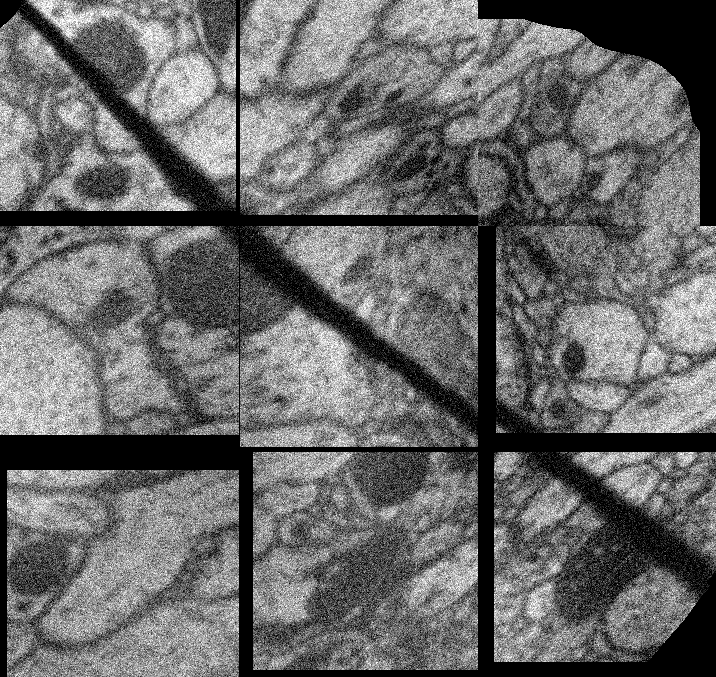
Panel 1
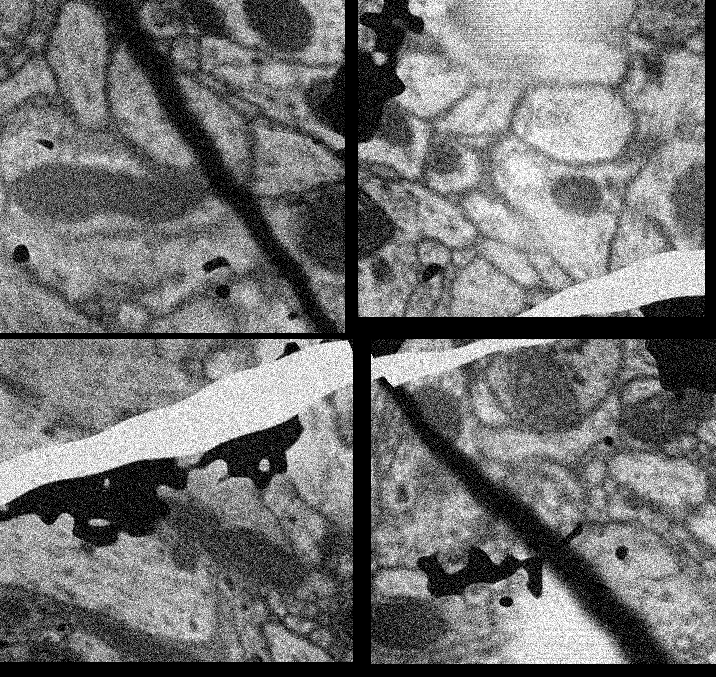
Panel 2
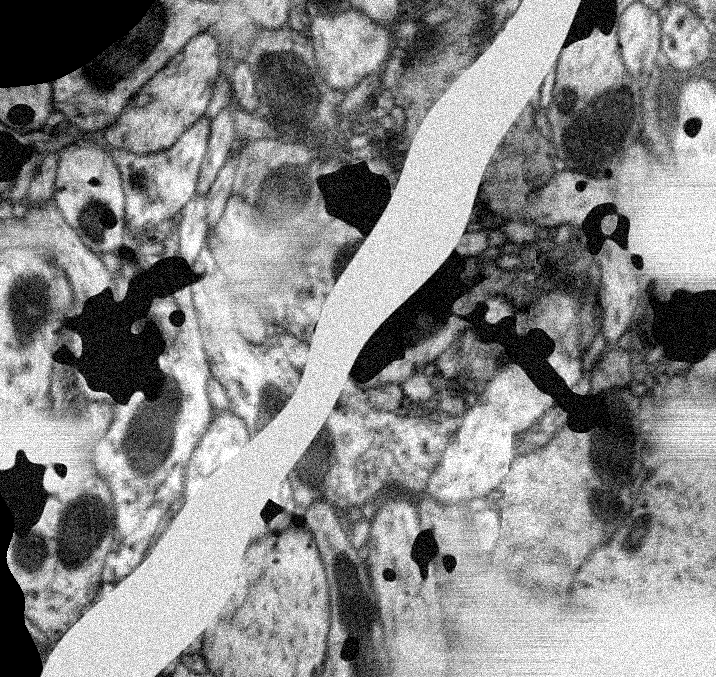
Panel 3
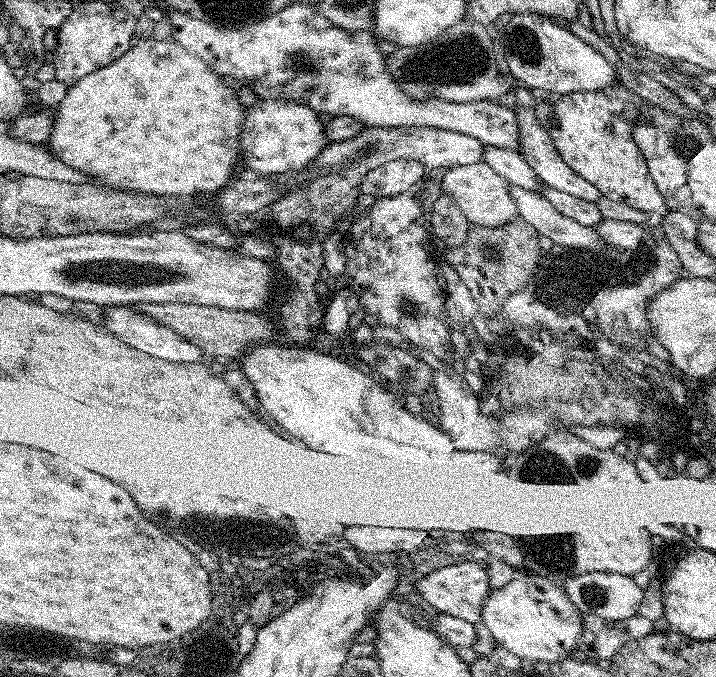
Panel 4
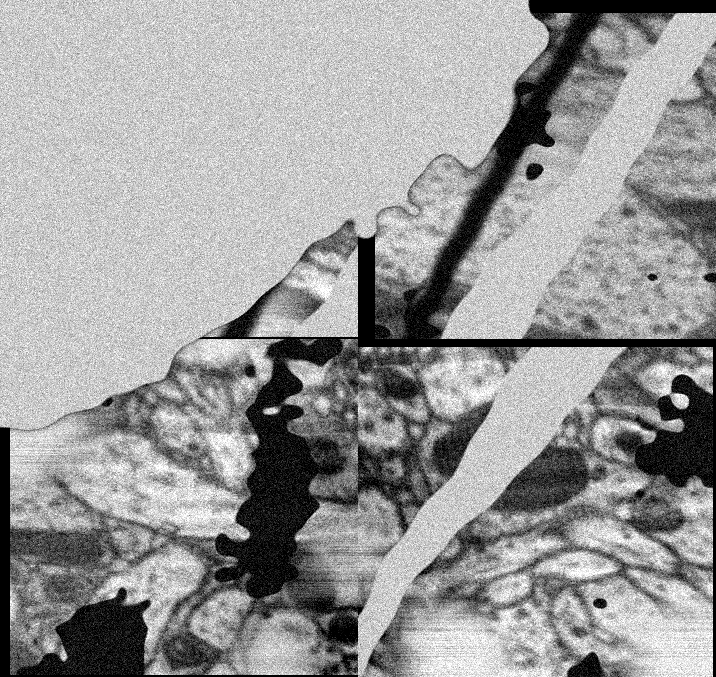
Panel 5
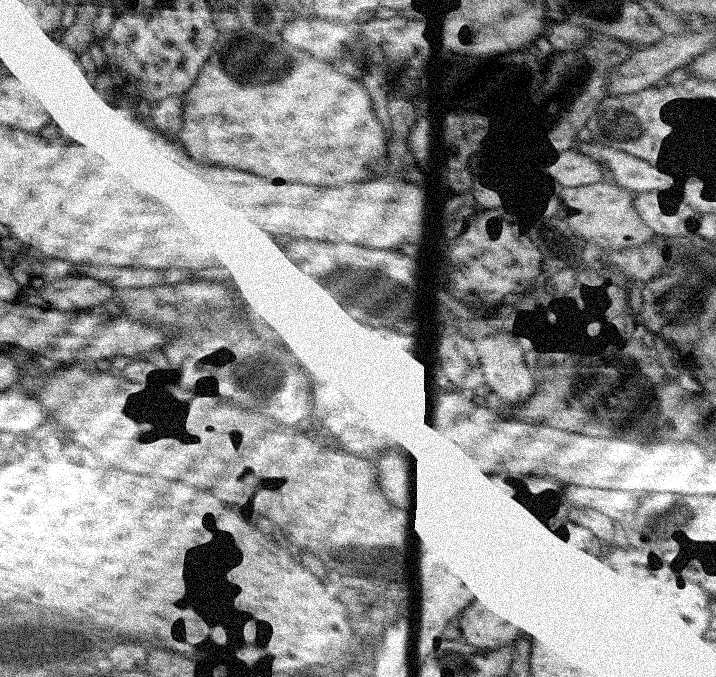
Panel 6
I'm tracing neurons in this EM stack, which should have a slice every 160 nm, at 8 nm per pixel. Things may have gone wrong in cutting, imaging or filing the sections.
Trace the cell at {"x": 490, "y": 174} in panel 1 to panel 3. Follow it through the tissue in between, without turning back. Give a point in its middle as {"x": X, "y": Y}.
{"x": 345, "y": 46}

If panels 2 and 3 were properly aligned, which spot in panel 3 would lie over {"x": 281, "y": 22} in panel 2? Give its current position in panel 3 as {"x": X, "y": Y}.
{"x": 77, "y": 538}

